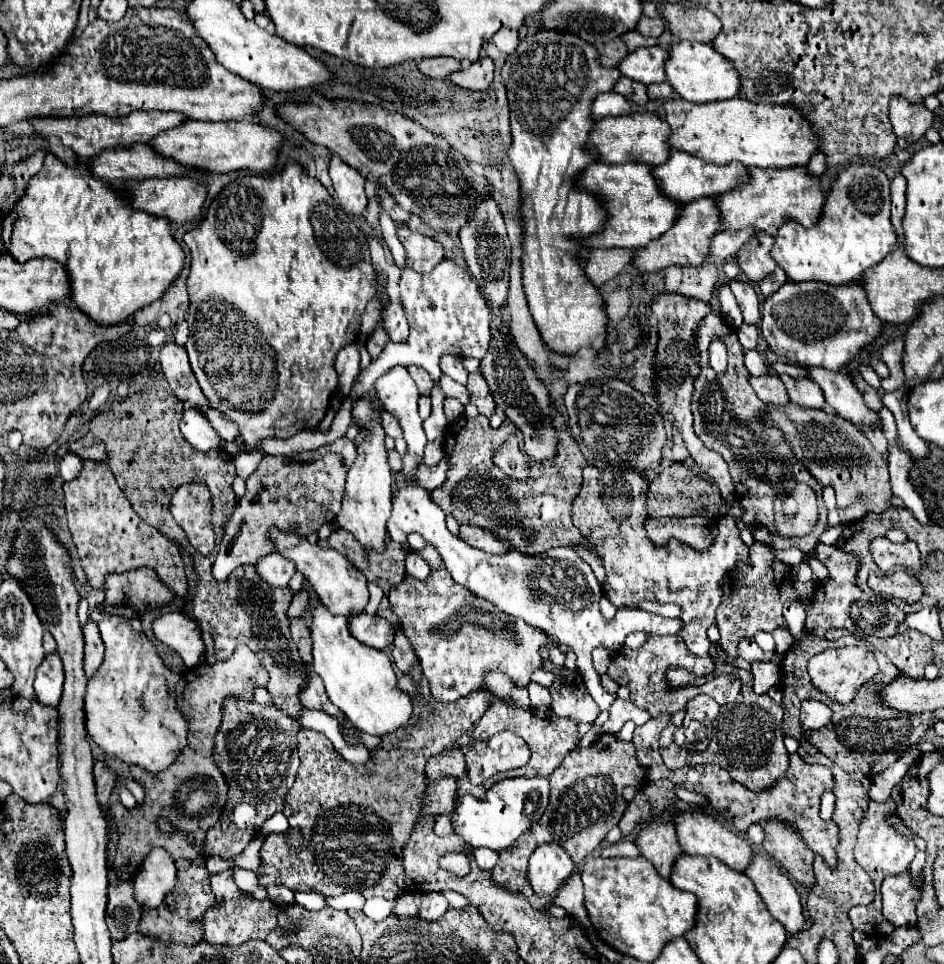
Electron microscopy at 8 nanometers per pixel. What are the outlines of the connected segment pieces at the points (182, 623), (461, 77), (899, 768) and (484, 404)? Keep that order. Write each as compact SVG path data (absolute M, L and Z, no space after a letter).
M176 612L174 616L160 616L152 624L154 636L176 650L188 668L194 668L202 662L204 642L200 636L200 628L186 614Z
M490 58L468 64L466 68L452 72L450 80L466 90L488 90L494 78L494 62Z
M910 746L904 752L904 756L894 762L894 766L886 768L886 772L874 774L872 776L872 786L870 786L870 798L876 800L876 802L886 802L890 798L890 794L892 794L892 788L898 784L898 780L902 780L902 776L908 772L908 766L912 762L916 762L918 756L920 756L918 746L916 748Z
M480 372L470 374L468 390L472 394L472 404L478 406L480 414L492 416L494 414L494 398L492 398L492 392L490 392L490 388L488 388L488 384Z

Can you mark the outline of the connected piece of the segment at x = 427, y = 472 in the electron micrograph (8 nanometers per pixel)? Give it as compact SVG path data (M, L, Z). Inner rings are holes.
M446 460L438 462L436 466L420 464L416 480L418 480L418 484L422 484L424 488L428 488L432 492L432 490L436 490L438 486L442 486L446 482L446 472L448 472L448 462Z

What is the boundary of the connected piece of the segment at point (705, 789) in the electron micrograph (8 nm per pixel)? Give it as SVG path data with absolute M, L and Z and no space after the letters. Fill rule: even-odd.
M790 754L790 766L788 770L766 790L762 792L752 792L748 788L744 788L740 782L732 780L730 774L720 768L720 766L700 766L700 792L708 798L708 802L712 804L714 810L718 810L738 832L746 832L752 824L760 824L760 822L768 822L768 820L780 820L790 824L790 828L794 828L800 838L806 842L806 846L818 854L824 856L826 864L834 866L836 864L836 856L834 856L834 844L838 844L838 828L832 820L824 822L818 816L820 810L820 796L826 790L834 788L834 780L832 780L832 772L828 766L818 766L818 764L806 764L798 754Z

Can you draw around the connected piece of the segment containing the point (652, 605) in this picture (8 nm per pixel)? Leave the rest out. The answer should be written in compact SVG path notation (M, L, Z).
M640 602L638 604L640 610L646 610L646 612L652 612L652 614L658 614L658 616L666 616L666 618L676 618L680 614L680 610L676 608L676 604L658 604L658 602Z

